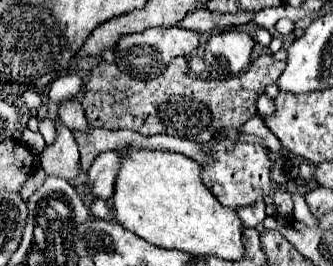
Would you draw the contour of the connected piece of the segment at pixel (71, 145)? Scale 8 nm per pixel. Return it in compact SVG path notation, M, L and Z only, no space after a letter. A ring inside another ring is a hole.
M67 126L57 128L57 140L41 154L41 168L47 174L73 180L79 176L79 148Z

